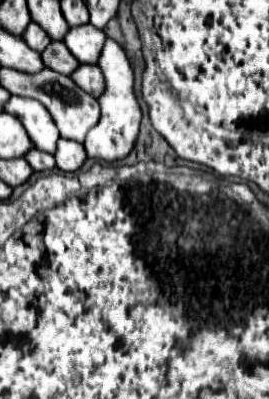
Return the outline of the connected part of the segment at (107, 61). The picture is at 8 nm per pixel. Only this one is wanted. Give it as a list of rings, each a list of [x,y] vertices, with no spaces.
[[[111,38],[105,40],[97,66],[101,68],[101,72],[105,76],[105,90],[97,98],[97,102],[101,106],[101,118],[99,118],[97,126],[93,126],[93,130],[89,130],[89,134],[85,136],[83,146],[87,150],[87,156],[99,158],[105,162],[115,162],[115,160],[125,158],[135,144],[135,138],[139,134],[141,108],[139,108],[139,102],[133,92],[133,70],[129,66],[129,60],[127,60],[123,48],[115,40],[111,40]]]

